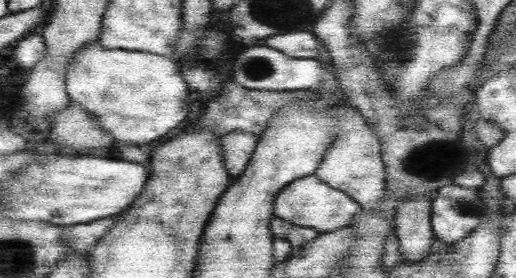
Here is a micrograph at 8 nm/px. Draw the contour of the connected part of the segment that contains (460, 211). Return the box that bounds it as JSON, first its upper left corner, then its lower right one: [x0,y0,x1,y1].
[432,186,492,244]

